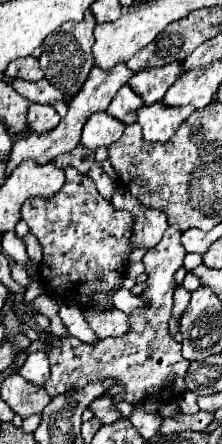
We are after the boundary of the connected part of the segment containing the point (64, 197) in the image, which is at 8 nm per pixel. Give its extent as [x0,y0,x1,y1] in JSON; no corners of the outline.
[22,167,136,311]

